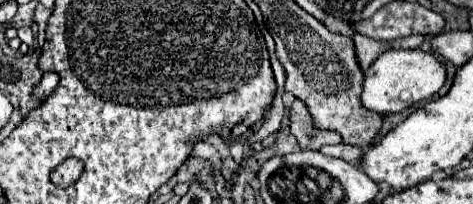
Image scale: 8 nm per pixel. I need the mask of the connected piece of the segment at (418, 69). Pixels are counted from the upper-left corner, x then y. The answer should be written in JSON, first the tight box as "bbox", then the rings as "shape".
{"bbox":[361,50,447,114],"shape":[[[387,50],[365,72],[361,102],[363,106],[375,112],[395,114],[409,108],[411,104],[417,104],[437,94],[439,88],[445,84],[445,80],[447,80],[447,68],[435,54],[423,50]]]}

